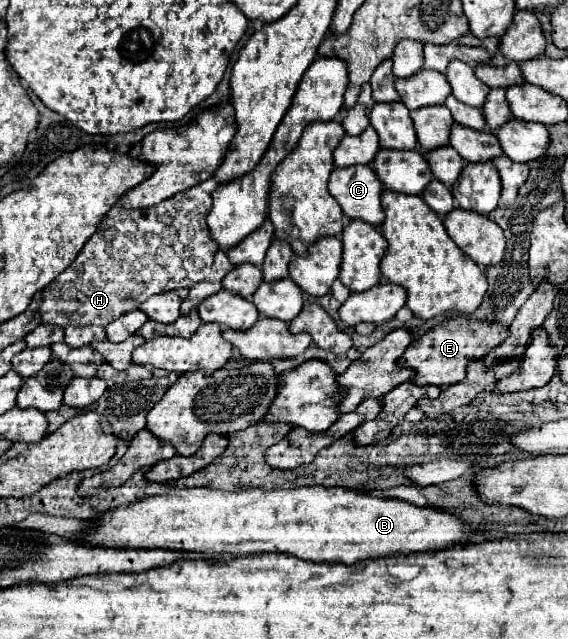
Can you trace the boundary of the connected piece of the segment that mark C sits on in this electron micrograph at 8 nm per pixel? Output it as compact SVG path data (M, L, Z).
M371 165L335 167L329 177L329 193L337 199L343 213L349 219L361 219L371 225L381 225L385 217L381 209L381 191L383 183L375 177Z

